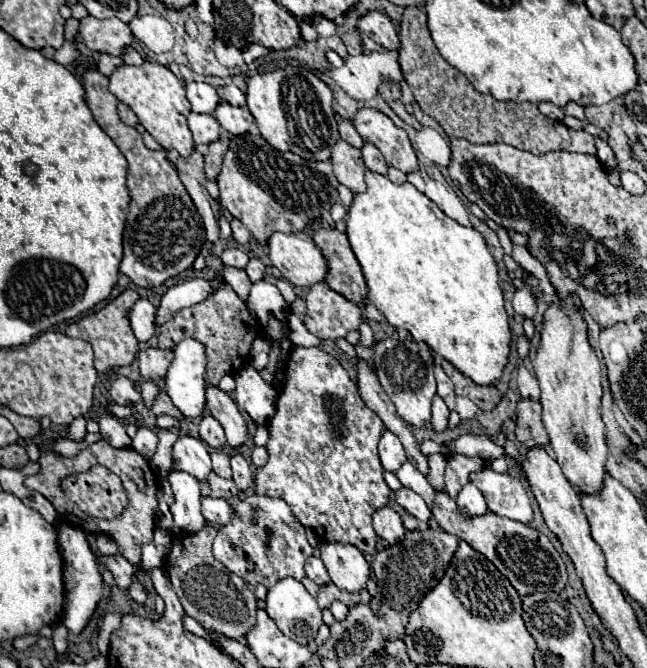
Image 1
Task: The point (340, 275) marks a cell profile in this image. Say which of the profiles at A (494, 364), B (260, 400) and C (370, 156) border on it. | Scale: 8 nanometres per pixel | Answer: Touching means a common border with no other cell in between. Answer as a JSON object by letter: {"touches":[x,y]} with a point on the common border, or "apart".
{"A":{"touches":[358,262]},"B":"apart","C":"apart"}

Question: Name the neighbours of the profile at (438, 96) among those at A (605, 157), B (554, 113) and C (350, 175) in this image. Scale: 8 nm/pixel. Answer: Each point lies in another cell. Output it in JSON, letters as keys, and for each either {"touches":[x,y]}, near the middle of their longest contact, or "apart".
{"A":{"touches":[595,145]},"B":{"touches":[545,115]},"C":"apart"}

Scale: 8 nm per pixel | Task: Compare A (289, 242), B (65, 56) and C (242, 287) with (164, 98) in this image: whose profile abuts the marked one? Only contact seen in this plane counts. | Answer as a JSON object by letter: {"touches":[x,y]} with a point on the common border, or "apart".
{"A":"apart","B":"apart","C":"apart"}

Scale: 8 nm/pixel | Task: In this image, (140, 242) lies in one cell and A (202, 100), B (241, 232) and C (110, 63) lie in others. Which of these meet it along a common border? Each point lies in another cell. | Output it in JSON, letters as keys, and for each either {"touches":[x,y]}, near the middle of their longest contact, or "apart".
{"A":"apart","B":"apart","C":{"touches":[101,72]}}

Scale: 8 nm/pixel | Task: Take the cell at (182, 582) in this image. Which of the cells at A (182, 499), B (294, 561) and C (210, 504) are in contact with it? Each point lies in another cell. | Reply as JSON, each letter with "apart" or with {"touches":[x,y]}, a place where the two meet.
{"A":{"touches":[198,530]},"B":{"touches":[225,565]},"C":{"touches":[212,524]}}

